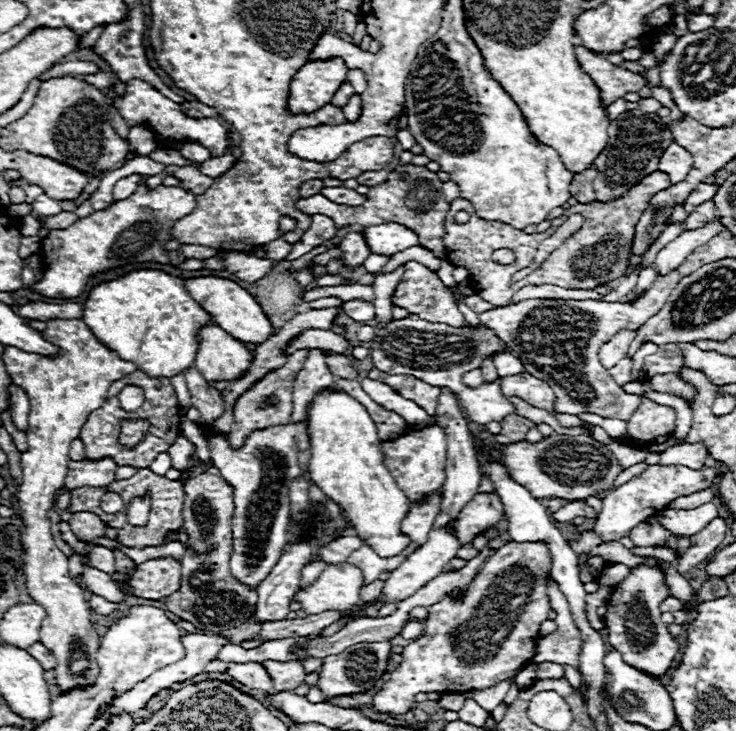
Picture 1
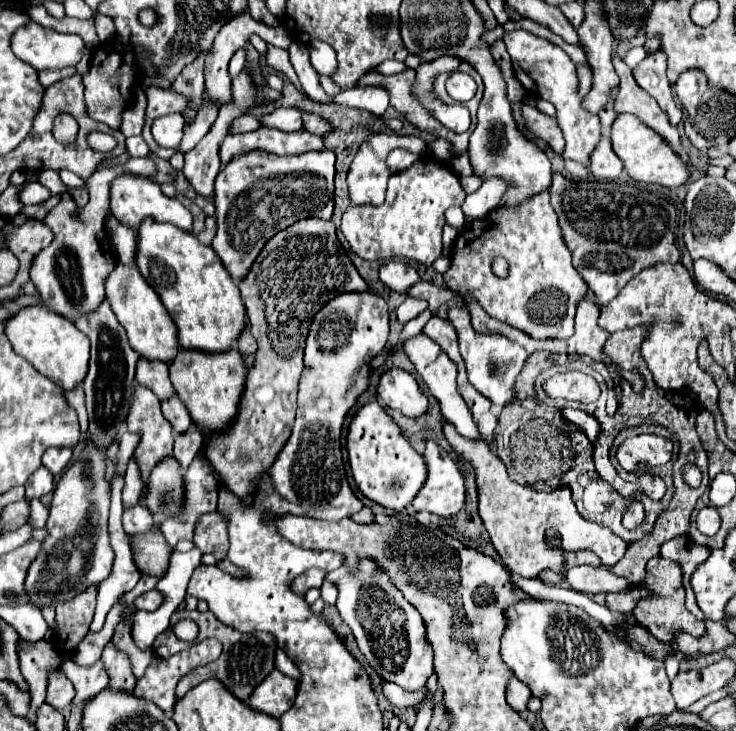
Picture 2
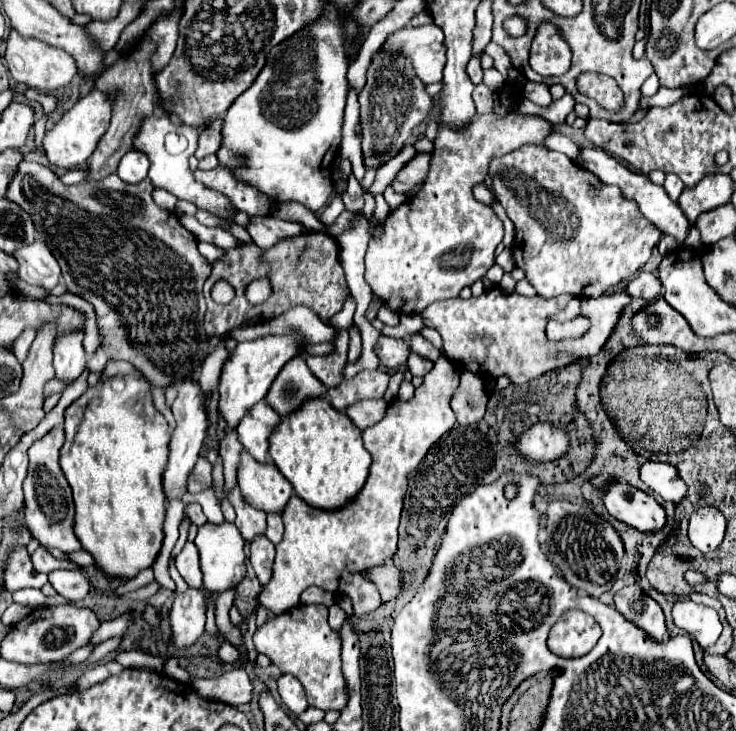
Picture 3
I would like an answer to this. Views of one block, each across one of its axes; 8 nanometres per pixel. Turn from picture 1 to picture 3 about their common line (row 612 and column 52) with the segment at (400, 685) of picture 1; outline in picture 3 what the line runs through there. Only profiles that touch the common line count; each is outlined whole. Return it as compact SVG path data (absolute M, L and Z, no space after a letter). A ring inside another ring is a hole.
M54 426L46 436L36 440L28 448L28 474L24 478L24 504L26 504L26 524L28 530L38 538L44 548L58 548L62 552L82 550L78 538L74 538L74 502L70 486L60 468L60 448L64 444L64 428Z

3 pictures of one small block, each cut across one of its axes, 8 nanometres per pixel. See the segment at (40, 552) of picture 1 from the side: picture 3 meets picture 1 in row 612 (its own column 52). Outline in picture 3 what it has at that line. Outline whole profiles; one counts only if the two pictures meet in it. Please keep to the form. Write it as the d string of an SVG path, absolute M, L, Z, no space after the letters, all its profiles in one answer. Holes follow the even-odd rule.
M12 30L6 44L8 46L4 52L4 60L8 64L10 76L18 84L24 84L24 86L36 88L36 90L44 90L44 92L52 92L56 88L70 84L70 80L76 74L76 64L74 64L74 58L70 58L70 54L66 54L64 50L58 50L38 38L26 38L26 36L20 36L16 30Z

